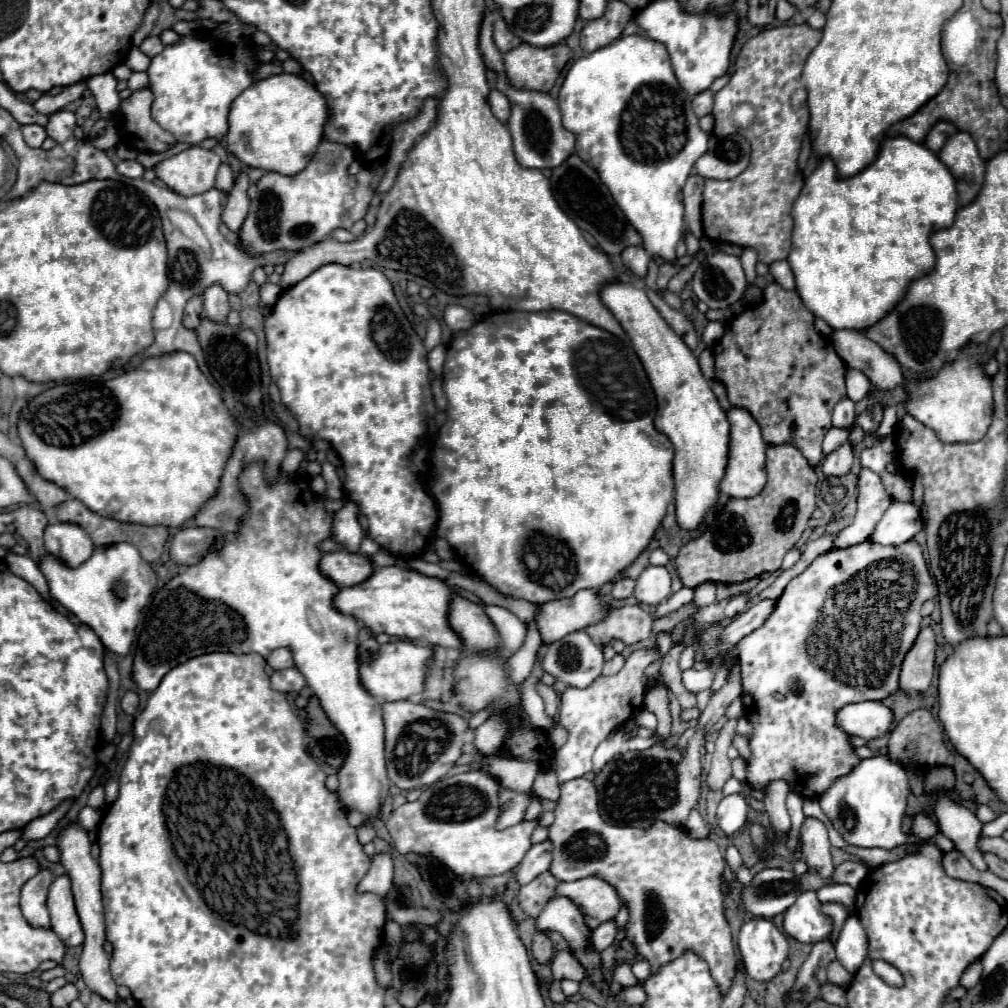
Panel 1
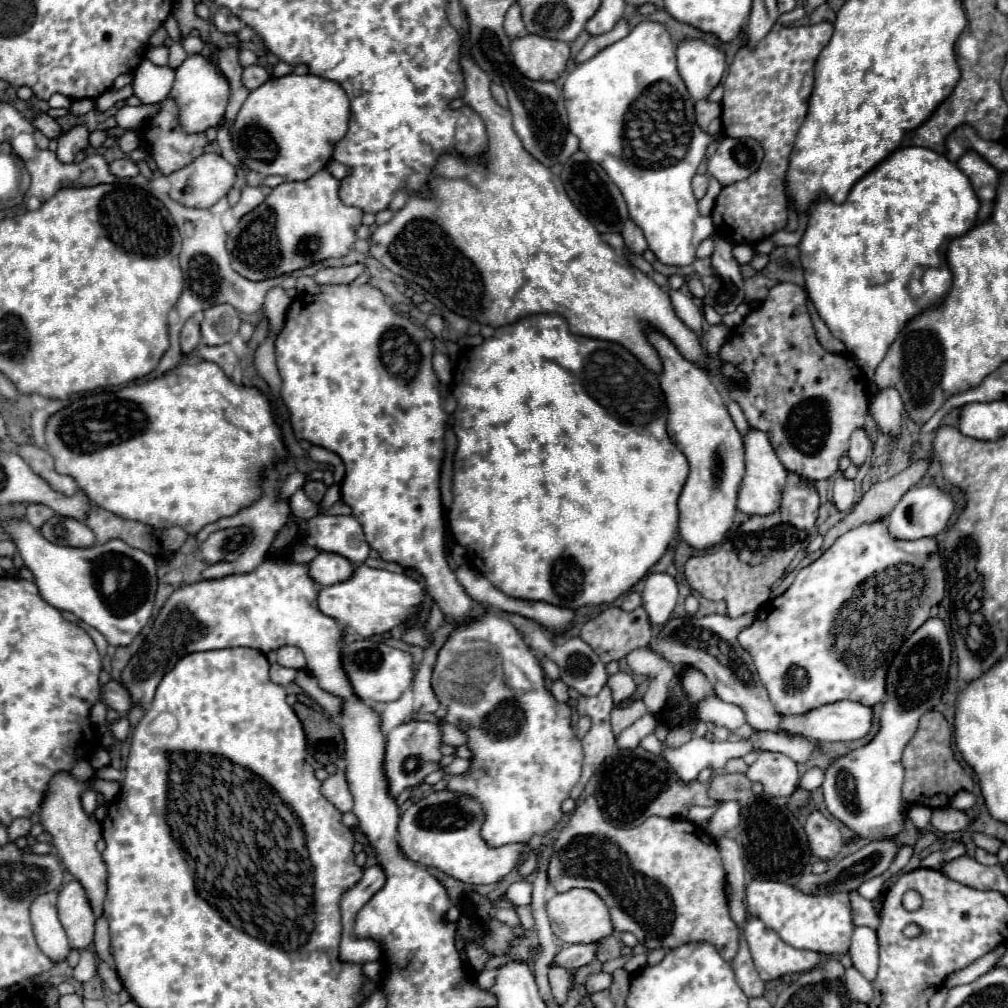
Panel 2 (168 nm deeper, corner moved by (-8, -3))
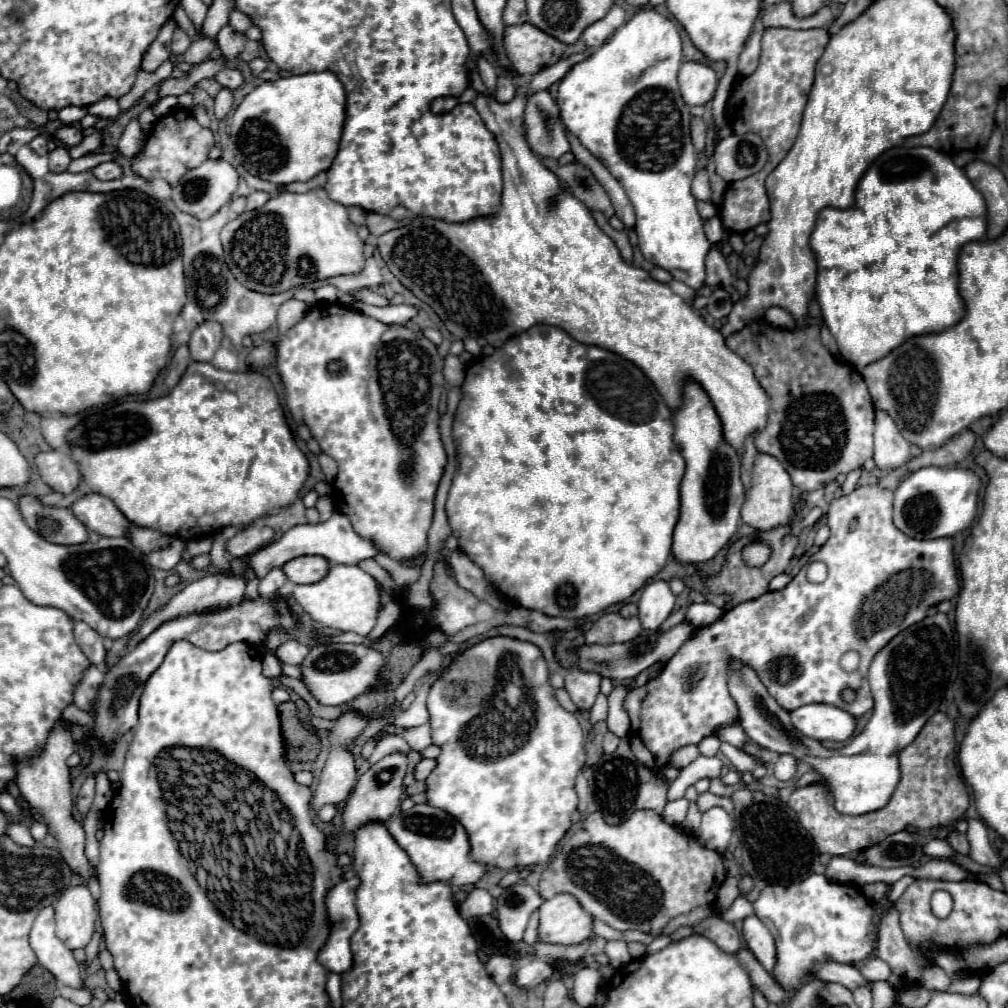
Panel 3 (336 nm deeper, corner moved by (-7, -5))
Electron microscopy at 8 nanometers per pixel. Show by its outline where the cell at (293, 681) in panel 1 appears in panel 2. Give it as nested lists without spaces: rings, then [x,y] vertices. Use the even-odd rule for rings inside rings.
[[[272,664],[272,668],[270,668],[270,678],[276,682],[276,684],[280,684],[280,686],[288,686],[290,682],[294,682],[296,680],[296,670],[292,670],[292,668],[284,668],[284,666],[280,666],[280,664]]]

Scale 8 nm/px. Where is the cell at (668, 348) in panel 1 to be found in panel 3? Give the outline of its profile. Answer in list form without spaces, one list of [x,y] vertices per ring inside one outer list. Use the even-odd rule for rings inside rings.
[[[687,382],[683,388],[683,406],[675,412],[673,438],[687,464],[681,482],[681,516],[673,532],[673,558],[683,566],[703,564],[731,540],[741,522],[741,460],[735,448],[723,440],[719,416],[709,396],[695,382]]]

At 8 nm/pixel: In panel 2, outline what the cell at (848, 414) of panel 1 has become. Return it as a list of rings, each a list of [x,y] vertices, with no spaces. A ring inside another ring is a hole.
[[[856,428],[852,432],[848,456],[850,456],[850,460],[854,464],[862,464],[866,460],[866,456],[868,456],[868,436],[866,436],[866,430],[864,428]]]

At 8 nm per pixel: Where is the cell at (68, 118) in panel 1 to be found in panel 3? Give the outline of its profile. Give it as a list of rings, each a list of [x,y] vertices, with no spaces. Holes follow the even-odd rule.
[[[55,148],[53,152],[49,152],[49,170],[51,172],[65,172],[69,166],[71,158],[67,148]]]

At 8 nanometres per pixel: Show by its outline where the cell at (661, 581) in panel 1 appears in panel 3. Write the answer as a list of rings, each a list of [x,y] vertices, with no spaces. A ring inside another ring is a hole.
[[[663,580],[649,582],[643,590],[637,612],[643,630],[655,632],[663,624],[663,620],[673,612],[673,606],[675,606],[675,596],[669,584]]]

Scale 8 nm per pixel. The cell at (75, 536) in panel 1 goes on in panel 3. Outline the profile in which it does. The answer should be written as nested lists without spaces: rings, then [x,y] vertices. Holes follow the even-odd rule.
[[[25,494],[17,502],[19,512],[27,526],[53,544],[79,544],[87,542],[87,528],[71,514],[69,508],[51,508],[41,504],[39,498]]]

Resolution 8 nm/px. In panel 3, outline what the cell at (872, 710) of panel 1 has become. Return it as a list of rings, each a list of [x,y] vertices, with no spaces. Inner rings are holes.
[[[807,704],[791,712],[791,724],[809,738],[839,742],[853,734],[855,718],[835,706]]]

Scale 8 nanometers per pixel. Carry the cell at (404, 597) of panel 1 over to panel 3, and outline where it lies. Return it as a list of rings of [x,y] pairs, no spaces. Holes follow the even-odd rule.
[[[335,564],[329,568],[327,576],[319,582],[295,586],[291,598],[323,628],[333,628],[341,632],[357,632],[361,636],[369,634],[379,616],[379,592],[373,576],[363,572],[359,566]]]

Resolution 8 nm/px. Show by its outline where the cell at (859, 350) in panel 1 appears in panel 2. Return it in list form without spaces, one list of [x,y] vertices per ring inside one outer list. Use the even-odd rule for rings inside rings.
[[[896,388],[880,390],[870,402],[870,412],[872,412],[874,420],[878,422],[880,430],[888,432],[888,434],[900,432],[902,410],[904,410],[904,402]]]

